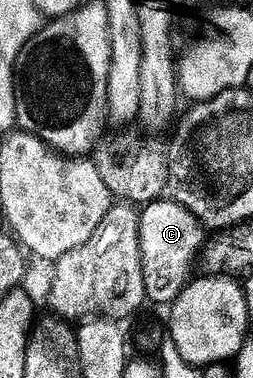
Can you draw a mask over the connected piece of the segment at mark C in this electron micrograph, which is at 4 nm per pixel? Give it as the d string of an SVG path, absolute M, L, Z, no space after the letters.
M160 198L140 211L139 241L141 242L142 274L145 276L147 299L153 305L173 304L190 284L191 270L202 253L207 237L198 215L184 203Z

